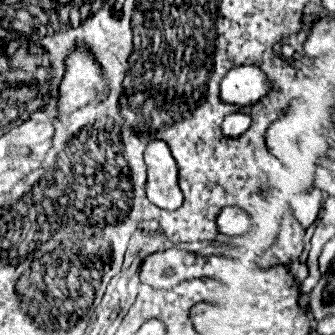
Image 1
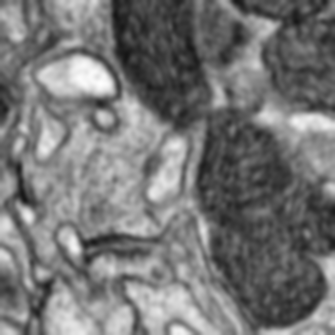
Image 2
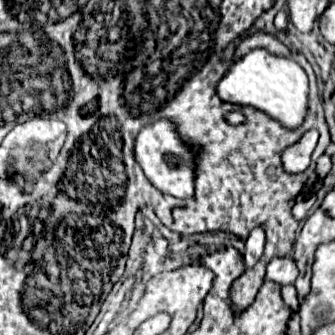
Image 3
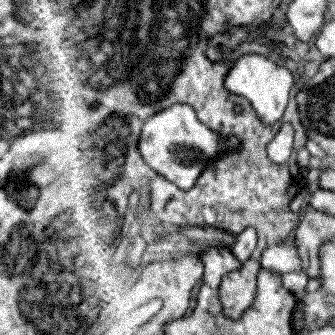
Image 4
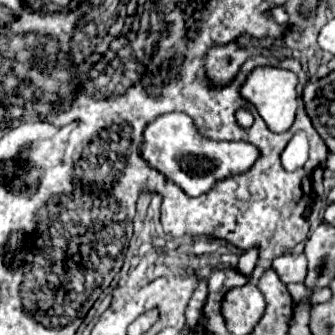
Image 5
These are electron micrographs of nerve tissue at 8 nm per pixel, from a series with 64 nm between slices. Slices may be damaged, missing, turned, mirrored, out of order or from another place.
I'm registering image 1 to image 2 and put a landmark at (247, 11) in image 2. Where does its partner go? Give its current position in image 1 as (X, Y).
(77, 27)

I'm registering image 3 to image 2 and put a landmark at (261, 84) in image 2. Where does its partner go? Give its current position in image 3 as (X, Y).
(73, 90)

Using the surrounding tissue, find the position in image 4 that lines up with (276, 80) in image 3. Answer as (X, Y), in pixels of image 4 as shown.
(266, 79)

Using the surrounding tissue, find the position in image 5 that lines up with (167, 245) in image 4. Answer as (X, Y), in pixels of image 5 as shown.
(171, 257)

